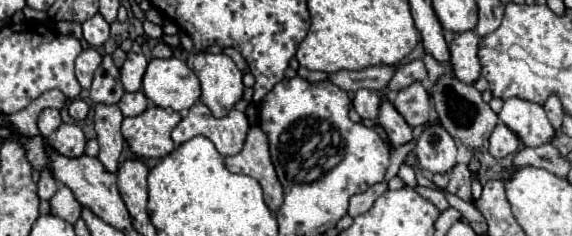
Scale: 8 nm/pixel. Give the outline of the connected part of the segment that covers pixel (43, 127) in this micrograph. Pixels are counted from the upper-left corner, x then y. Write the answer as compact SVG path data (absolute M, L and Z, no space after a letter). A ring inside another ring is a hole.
M54 108L42 110L42 114L38 118L38 128L40 128L40 134L42 136L54 134L60 124L62 124L62 120L60 120L60 112L58 110L54 110Z

